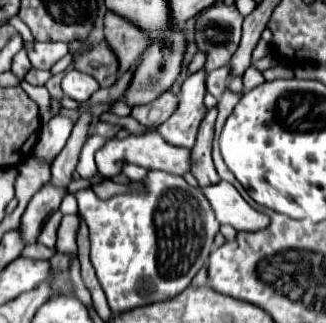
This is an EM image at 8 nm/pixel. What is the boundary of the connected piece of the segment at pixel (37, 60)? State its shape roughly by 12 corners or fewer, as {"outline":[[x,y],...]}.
{"outline":[[28,43],[34,69],[50,69],[68,53],[66,43]]}

